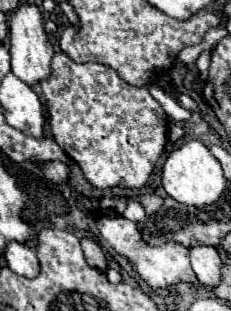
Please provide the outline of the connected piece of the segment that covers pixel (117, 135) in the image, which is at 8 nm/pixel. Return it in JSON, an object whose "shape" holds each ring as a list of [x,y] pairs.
{"shape":[[[64,51],[54,53],[50,75],[40,81],[54,141],[78,163],[98,189],[140,189],[168,141],[168,115],[144,87],[132,87],[102,63],[76,63]]]}

